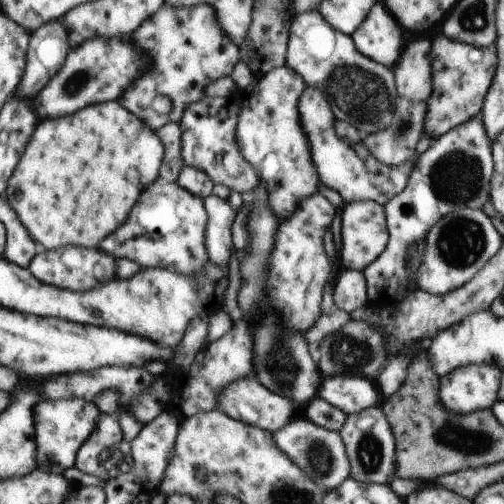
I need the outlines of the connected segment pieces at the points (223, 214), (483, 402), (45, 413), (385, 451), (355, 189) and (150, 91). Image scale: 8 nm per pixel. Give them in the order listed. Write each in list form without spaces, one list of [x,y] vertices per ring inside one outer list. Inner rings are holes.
[[[212,194],[203,199],[208,215],[205,230],[205,247],[209,260],[216,266],[228,268],[233,253],[232,227],[237,211],[228,199],[224,200]]]
[[[482,363],[453,370],[439,378],[439,400],[447,411],[468,414],[492,408],[496,401],[499,371]]]
[[[70,398],[70,400],[40,400],[38,404],[34,405],[34,428],[36,434],[36,450],[35,463],[37,467],[46,472],[56,472],[62,475],[62,472],[75,466],[75,460],[77,452],[80,450],[82,444],[90,436],[90,433],[94,430],[95,424],[98,420],[98,415],[101,413],[99,408],[93,402],[86,402],[86,400],[80,400],[80,398]]]
[[[380,405],[347,415],[339,433],[350,461],[350,477],[364,484],[390,484],[392,478],[397,476],[395,436]]]
[[[306,87],[299,98],[299,115],[303,131],[309,140],[314,166],[320,182],[335,190],[346,203],[354,201],[374,201],[383,207],[394,196],[406,188],[414,161],[391,167],[375,159],[368,149],[360,143],[348,144],[335,134],[338,121],[326,97],[316,88]]]
[[[164,5],[131,35],[131,42],[149,59],[145,73],[138,75],[129,85],[118,102],[140,116],[140,120],[158,130],[168,123],[178,123],[186,107],[207,96],[207,88],[215,80],[227,77],[241,59],[239,48],[231,42],[220,28],[211,6],[172,8]],[[160,94],[173,101],[173,112],[158,114],[152,106]]]

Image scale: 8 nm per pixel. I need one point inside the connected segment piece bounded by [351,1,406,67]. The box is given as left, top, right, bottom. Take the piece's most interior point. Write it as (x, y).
(379, 37)

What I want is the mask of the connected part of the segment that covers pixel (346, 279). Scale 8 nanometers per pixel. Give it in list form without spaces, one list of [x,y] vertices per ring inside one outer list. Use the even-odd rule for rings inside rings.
[[[341,268],[341,275],[333,286],[335,308],[351,313],[368,306],[367,280],[357,270]]]

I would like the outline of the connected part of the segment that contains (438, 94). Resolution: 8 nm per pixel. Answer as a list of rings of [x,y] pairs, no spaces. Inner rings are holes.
[[[438,36],[432,42],[432,94],[425,114],[425,134],[432,139],[446,134],[451,128],[470,120],[481,112],[481,106],[491,87],[497,67],[495,44],[489,47],[468,46]]]

